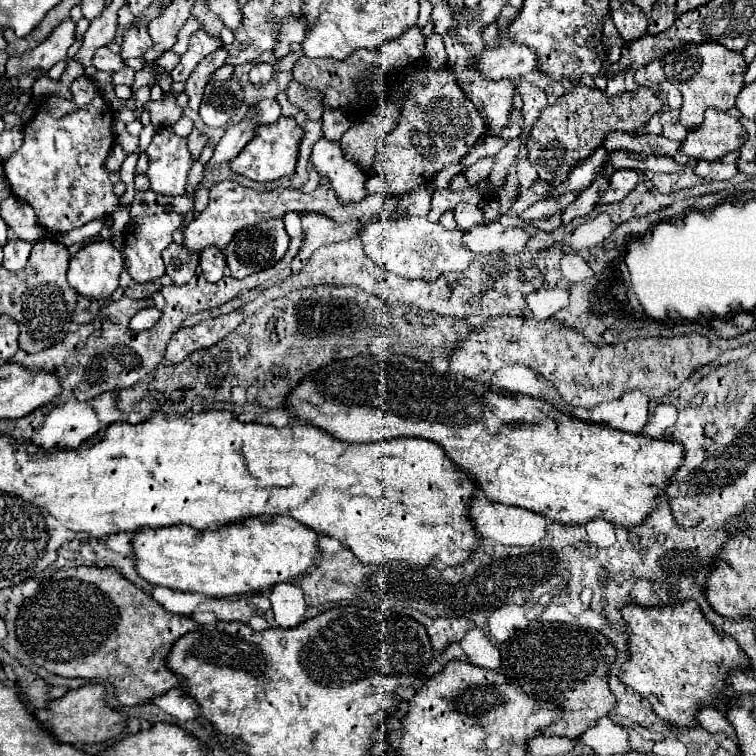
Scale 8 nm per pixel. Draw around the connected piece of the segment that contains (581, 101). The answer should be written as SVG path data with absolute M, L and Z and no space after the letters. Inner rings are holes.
M580 80L578 84L574 84L572 92L566 92L554 102L554 106L542 110L536 126L532 128L532 142L528 142L528 158L542 180L564 182L570 174L570 168L586 160L602 144L608 132L638 132L660 110L662 100L646 86L640 86L636 92L606 96L596 86L588 86Z

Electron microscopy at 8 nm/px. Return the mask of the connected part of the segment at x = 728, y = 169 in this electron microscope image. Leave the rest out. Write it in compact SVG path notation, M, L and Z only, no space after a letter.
M728 152L726 156L722 156L720 160L698 160L694 172L702 178L712 178L712 180L728 180L732 176L738 174L738 152Z

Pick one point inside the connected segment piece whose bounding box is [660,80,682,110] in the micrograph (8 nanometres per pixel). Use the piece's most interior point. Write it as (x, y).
(673, 97)

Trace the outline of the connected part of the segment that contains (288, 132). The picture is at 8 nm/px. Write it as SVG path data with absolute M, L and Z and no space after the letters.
M280 116L276 124L260 124L252 140L244 146L244 150L230 162L230 168L236 174L242 174L256 182L272 182L282 176L292 176L296 170L296 156L298 156L298 140L302 136L302 128L296 124L294 118Z

